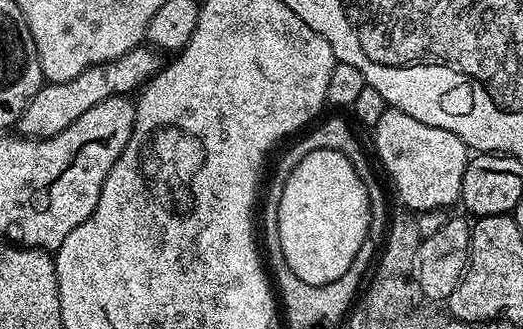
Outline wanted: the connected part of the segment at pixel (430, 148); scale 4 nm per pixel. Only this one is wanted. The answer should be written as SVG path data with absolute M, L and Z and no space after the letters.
M388 108L385 113L382 115L382 119L378 119L378 123L376 126L374 126L374 133L376 133L376 153L378 156L380 156L380 161L382 164L384 164L384 169L386 172L388 172L388 177L390 180L392 180L392 185L394 188L396 188L396 193L398 196L400 196L400 201L405 210L408 211L415 211L416 213L421 213L422 211L430 211L431 209L442 209L445 211L451 210L451 205L454 206L459 202L460 199L460 192L462 191L462 175L466 175L466 167L468 166L469 160L470 160L470 150L466 143L462 143L462 139L458 139L458 135L454 135L454 131L442 131L442 127L430 127L430 123L418 123L418 119L410 119L410 115L406 115L402 111L398 111L397 109Z

